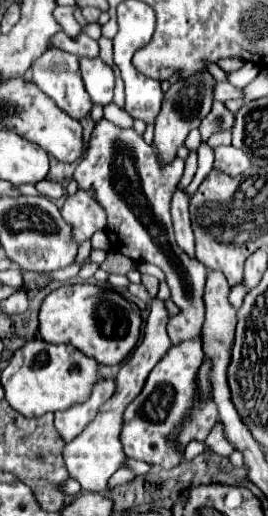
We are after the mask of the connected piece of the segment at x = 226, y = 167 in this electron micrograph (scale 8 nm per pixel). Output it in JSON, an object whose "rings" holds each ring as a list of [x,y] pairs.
{"rings":[[[217,147],[215,149],[215,165],[217,169],[225,171],[227,175],[241,175],[245,169],[249,169],[249,159],[243,151],[229,147]]]}

